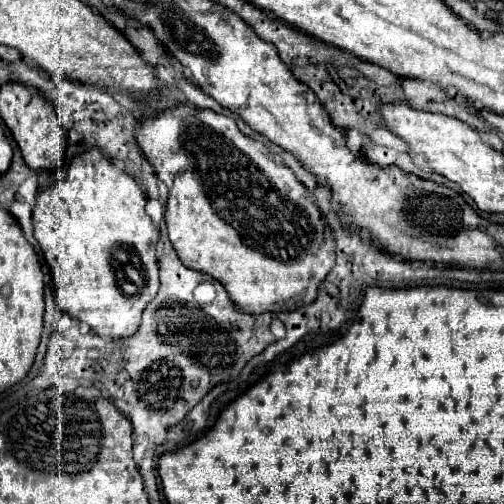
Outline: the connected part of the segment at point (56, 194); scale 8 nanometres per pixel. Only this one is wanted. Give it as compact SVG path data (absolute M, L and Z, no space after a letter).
M95 146L71 160L65 180L51 188L39 188L37 192L33 234L55 276L57 308L87 322L89 328L103 338L127 338L135 334L143 308L155 298L159 288L159 266L155 254L159 230L145 212L145 202L147 198L133 176L115 166Z

